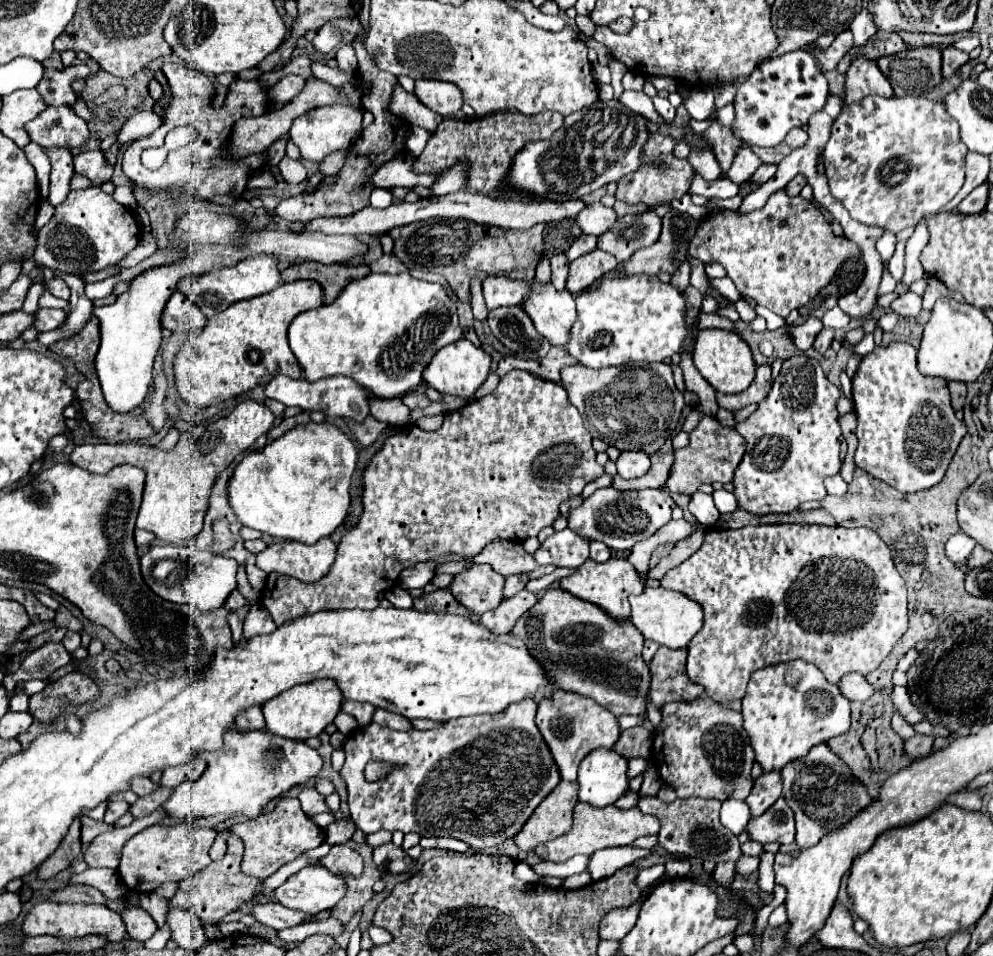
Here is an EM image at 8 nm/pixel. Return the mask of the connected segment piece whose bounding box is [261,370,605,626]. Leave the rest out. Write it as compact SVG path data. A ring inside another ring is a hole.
M511 370L501 378L493 394L445 414L439 430L425 432L411 424L389 436L365 468L363 514L357 526L341 538L327 576L307 584L291 576L269 574L261 604L277 626L319 610L373 610L379 606L379 594L397 582L401 570L449 552L475 556L495 538L523 542L525 538L537 536L541 528L553 524L563 500L581 494L589 482L603 474L605 468L595 460L591 434L583 426L579 410L567 400L565 388L525 370Z

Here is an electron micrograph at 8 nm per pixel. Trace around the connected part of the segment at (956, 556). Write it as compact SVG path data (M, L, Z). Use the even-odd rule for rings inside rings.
M957 532L949 538L947 546L945 546L945 552L947 556L955 562L955 564L961 564L967 560L967 556L971 554L971 550L975 548L975 540L971 536L967 536L965 532Z

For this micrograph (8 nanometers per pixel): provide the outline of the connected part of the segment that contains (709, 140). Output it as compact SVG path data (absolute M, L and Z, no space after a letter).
M713 122L705 132L703 132L703 140L705 144L711 148L711 152L715 154L721 172L727 174L735 152L739 150L739 140L735 140L735 136L731 136L731 128L729 126L719 126L719 122Z

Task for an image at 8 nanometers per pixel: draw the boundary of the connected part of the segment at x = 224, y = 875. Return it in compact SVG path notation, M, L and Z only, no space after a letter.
M229 836L227 840L227 854L223 860L219 862L211 862L207 868L203 868L201 872L193 874L191 878L183 880L177 894L171 898L169 906L171 908L187 908L191 912L195 912L205 928L207 938L219 938L219 930L217 924L223 920L225 914L229 914L231 910L237 910L245 900L251 900L253 896L259 894L261 882L253 880L251 876L241 876L239 864L241 864L241 840L237 836Z

